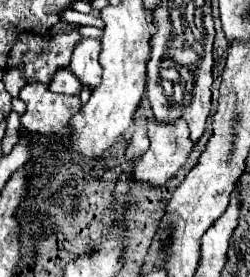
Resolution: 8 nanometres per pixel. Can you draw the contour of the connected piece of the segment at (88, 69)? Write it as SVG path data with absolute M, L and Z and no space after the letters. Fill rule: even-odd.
M86 37L76 45L76 49L72 53L72 61L70 61L70 71L90 91L94 91L94 85L98 85L98 81L102 77L102 67L98 63L98 53L100 53L98 39Z

